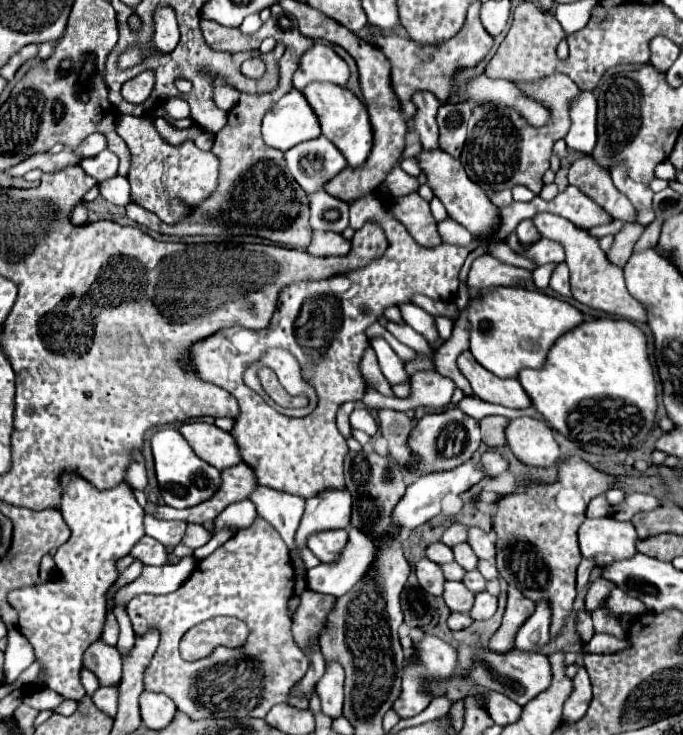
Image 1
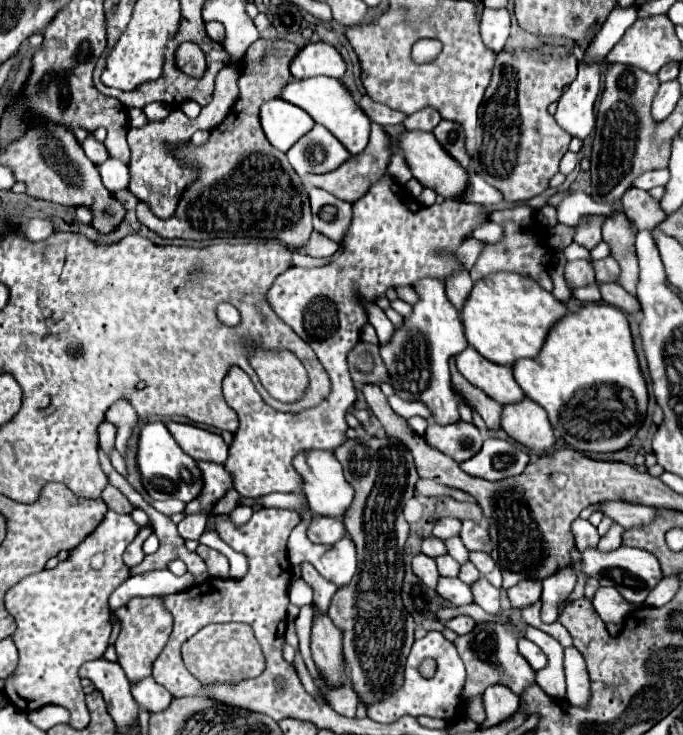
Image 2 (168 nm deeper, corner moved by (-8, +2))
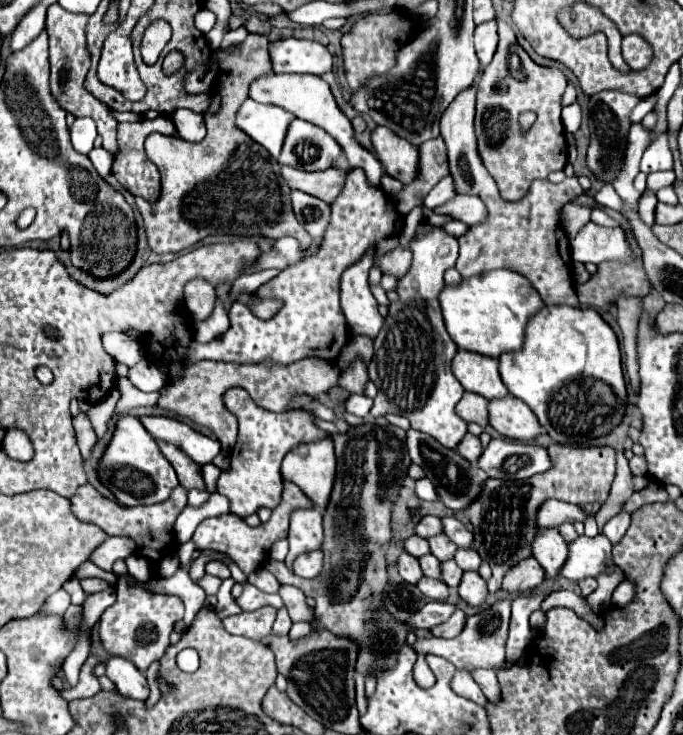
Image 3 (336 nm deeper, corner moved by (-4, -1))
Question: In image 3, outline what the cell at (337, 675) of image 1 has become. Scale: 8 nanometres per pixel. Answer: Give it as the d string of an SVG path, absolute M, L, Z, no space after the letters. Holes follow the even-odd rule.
M280 585L278 595L282 597L284 605L288 607L288 613L290 613L292 619L306 621L306 619L312 619L312 617L314 617L314 611L306 605L306 597L304 597L304 593L302 593L298 587Z

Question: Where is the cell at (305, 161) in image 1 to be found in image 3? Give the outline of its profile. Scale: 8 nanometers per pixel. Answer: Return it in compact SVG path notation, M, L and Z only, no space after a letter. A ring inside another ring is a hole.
M294 119L286 131L286 143L278 161L302 171L324 171L342 153L340 145L320 127Z

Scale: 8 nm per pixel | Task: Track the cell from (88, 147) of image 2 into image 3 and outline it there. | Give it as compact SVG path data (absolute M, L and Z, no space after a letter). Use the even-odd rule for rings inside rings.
M78 117L72 125L70 125L70 141L74 145L74 149L82 155L88 155L90 149L94 147L94 139L96 139L96 123L90 117Z

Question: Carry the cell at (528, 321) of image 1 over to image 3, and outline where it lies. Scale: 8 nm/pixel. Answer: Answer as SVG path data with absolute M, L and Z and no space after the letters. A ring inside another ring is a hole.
M508 269L488 271L470 279L462 279L458 285L446 285L440 293L440 305L446 329L458 349L488 357L500 357L506 351L518 351L524 343L524 327L528 319L544 307L538 293L520 297L514 291L514 271Z

